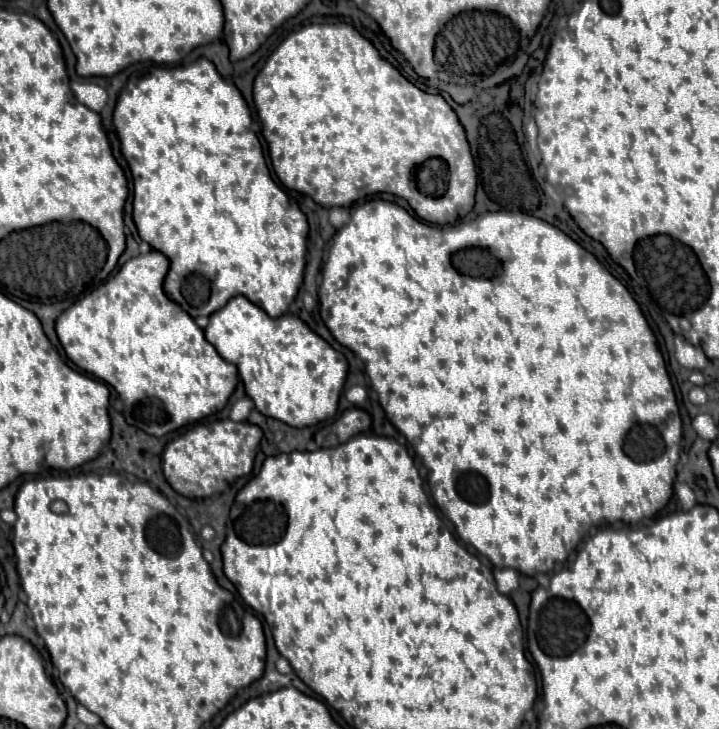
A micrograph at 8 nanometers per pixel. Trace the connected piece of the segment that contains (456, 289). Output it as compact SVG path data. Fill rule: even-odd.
M378 197L355 205L350 215L350 223L336 231L322 269L320 317L334 339L364 361L372 389L380 395L380 405L390 423L412 441L416 455L428 469L428 485L436 505L454 523L464 543L474 545L494 567L512 567L522 575L550 573L556 563L566 561L592 527L618 521L632 525L654 517L670 501L682 439L682 419L672 383L638 303L592 253L554 225L520 211L484 213L468 223L444 225L440 231L436 225L420 223L406 209ZM490 265L492 269L496 265L496 273L488 277Z

